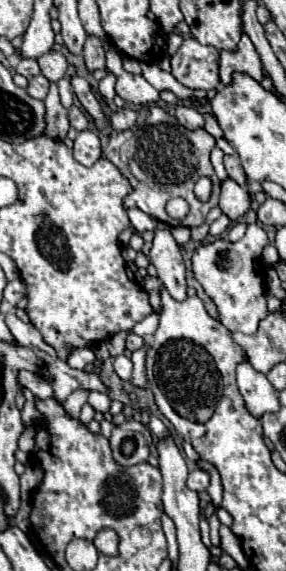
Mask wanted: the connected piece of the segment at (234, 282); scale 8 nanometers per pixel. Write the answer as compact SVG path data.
M250 224L242 240L230 244L226 238L216 238L214 242L204 242L194 250L192 266L194 276L202 284L204 292L212 298L218 310L220 322L230 332L254 334L260 320L266 318L266 286L262 278L262 248L268 244L268 236L260 224Z

